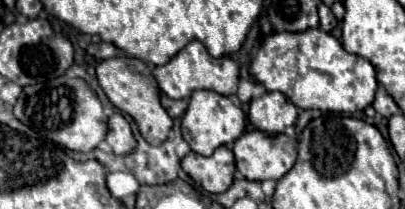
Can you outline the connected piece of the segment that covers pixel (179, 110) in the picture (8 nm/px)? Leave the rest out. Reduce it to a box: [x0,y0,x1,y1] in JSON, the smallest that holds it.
[161,95,187,117]

